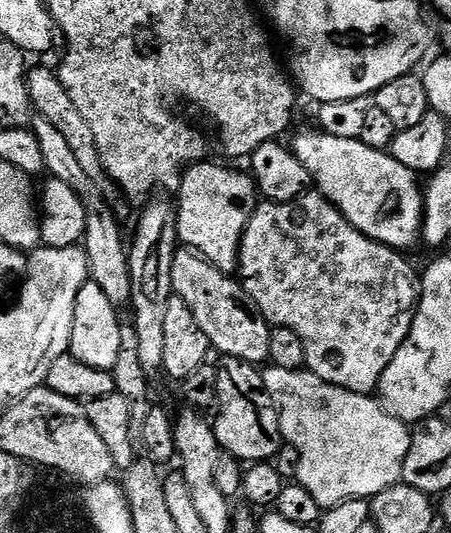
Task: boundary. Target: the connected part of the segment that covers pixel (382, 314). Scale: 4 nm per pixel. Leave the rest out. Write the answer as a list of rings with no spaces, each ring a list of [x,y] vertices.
[[[307,193],[287,203],[262,201],[255,206],[248,225],[244,229],[244,237],[238,250],[236,275],[241,282],[242,290],[246,292],[247,299],[266,318],[271,328],[292,329],[292,333],[296,333],[296,337],[300,337],[300,341],[304,341],[306,367],[312,374],[340,389],[348,389],[352,393],[373,396],[377,392],[380,377],[384,377],[384,369],[388,369],[388,365],[392,365],[392,357],[396,357],[396,349],[400,349],[400,345],[404,345],[404,341],[412,329],[414,309],[418,306],[420,283],[416,278],[416,271],[414,275],[413,265],[405,259],[406,257],[403,252],[395,251],[393,247],[385,247],[382,243],[377,243],[375,239],[369,239],[364,233],[357,231],[338,212],[338,208],[329,199],[325,199],[324,196],[317,193]]]

